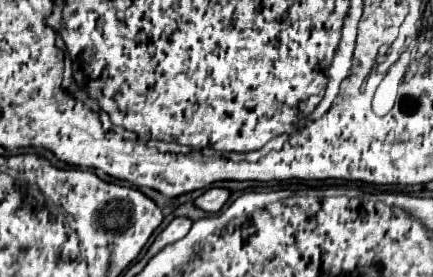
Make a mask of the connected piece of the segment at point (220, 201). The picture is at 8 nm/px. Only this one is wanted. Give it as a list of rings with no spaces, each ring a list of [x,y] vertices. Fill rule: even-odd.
[[[211,188],[211,190],[203,192],[199,198],[195,198],[195,206],[199,210],[203,210],[203,212],[213,214],[213,212],[221,210],[221,206],[227,202],[227,198],[229,198],[229,190],[225,190],[225,188]]]

